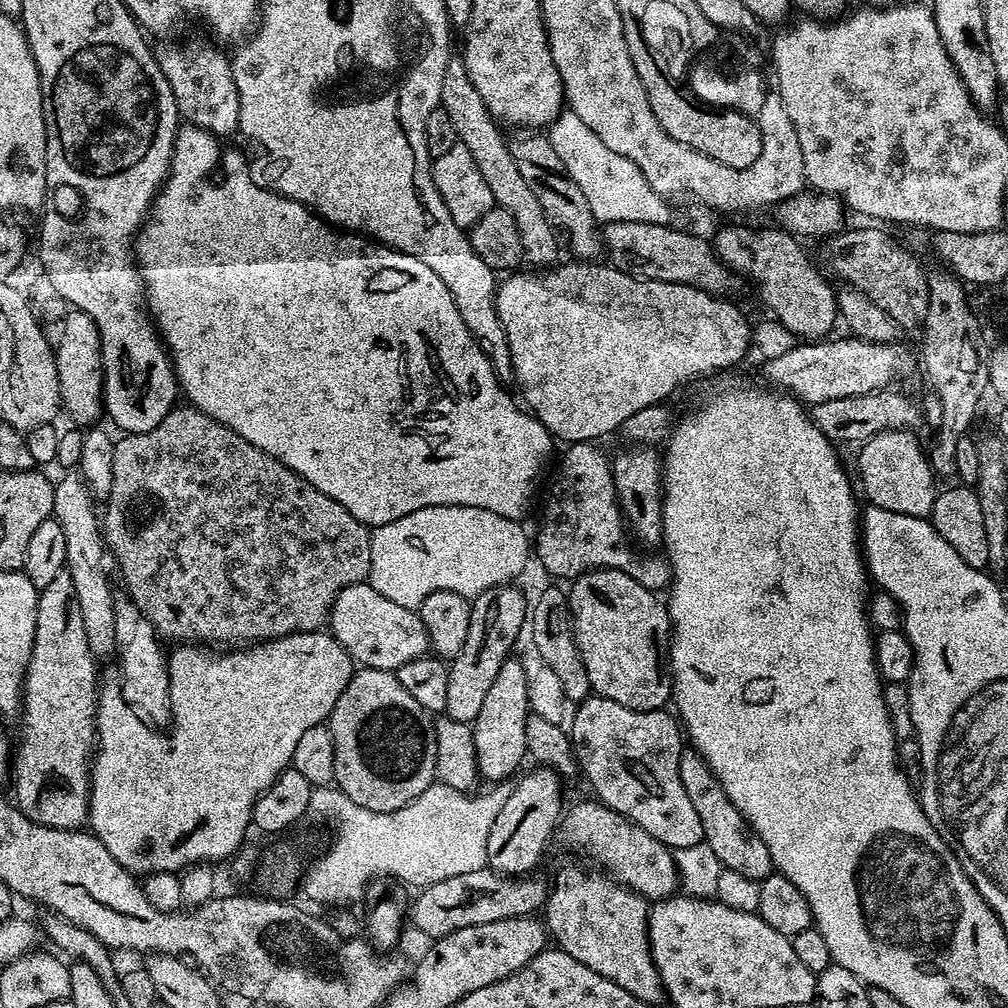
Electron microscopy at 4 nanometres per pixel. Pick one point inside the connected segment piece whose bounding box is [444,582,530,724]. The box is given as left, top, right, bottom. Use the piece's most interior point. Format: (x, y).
(498, 617)

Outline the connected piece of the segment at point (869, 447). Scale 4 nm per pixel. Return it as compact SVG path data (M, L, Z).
M912 430L877 432L859 445L860 457L856 464L871 507L894 510L894 514L931 517L938 488L932 485L934 469L929 453L920 449L916 434Z

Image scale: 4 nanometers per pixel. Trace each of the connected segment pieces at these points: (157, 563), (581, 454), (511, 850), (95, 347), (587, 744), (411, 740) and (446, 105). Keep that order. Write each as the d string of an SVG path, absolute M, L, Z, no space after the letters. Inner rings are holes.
M177 406L172 409L171 412L166 414L166 418L162 418L162 422L158 422L158 426L154 426L154 430L146 430L145 432L133 432L131 434L124 434L119 437L121 440L117 439L115 441L114 447L112 449L112 472L118 472L118 478L126 478L126 488L132 488L130 490L130 498L138 498L140 500L156 500L156 504L142 504L146 508L138 508L138 504L132 508L132 518L138 518L138 520L128 520L126 522L134 522L136 526L144 528L144 542L132 542L132 552L130 556L126 558L130 564L128 564L128 572L122 577L122 583L125 584L128 589L126 589L126 595L132 603L138 606L138 610L142 610L142 614L145 618L150 621L150 623L155 626L157 633L165 641L176 640L172 642L188 642L195 638L200 642L220 642L216 640L240 640L236 642L259 642L262 640L273 640L279 636L289 636L295 632L314 632L323 629L328 623L328 613L332 611L332 604L338 598L338 594L346 586L351 584L363 584L367 581L368 571L370 570L370 542L372 541L372 533L367 524L358 522L358 518L354 518L354 514L350 514L350 510L346 510L346 506L338 506L338 502L334 502L334 498L326 498L326 494L322 494L322 490L314 490L314 486L310 486L310 482L306 482L301 478L297 472L291 472L285 464L278 462L270 454L266 454L262 450L258 450L258 446L250 446L250 442L246 442L246 438L242 438L238 434L234 434L234 430L230 430L226 426L222 426L222 422L218 422L214 418L210 418L206 414L202 414L197 408L191 406Z
M572 442L560 460L560 477L556 493L544 512L540 533L534 536L534 556L552 576L575 578L596 568L617 568L630 574L639 584L653 590L669 587L672 570L667 559L659 555L643 560L628 549L624 541L626 520L616 500L616 484L612 480L612 464L604 452L592 442Z
M536 766L533 772L515 781L516 789L496 810L488 835L488 863L492 871L507 877L524 878L540 864L548 839L553 839L562 819L560 808L561 777L549 767Z
M69 311L63 317L64 329L60 332L60 341L54 344L56 354L55 364L58 374L55 383L60 383L58 400L64 408L83 426L92 426L102 416L104 402L104 358L100 352L100 335L98 326L94 326L94 318L90 314Z
M595 694L581 701L577 708L580 709L576 713L573 711L570 716L570 737L575 751L575 762L579 771L584 771L589 786L596 791L595 799L642 826L646 834L658 838L658 842L662 842L667 848L675 850L704 843L702 818L698 818L694 802L690 802L690 794L686 794L686 786L680 773L682 728L677 717L668 710L630 710L626 706L618 706L618 702L610 702L608 698Z
M363 666L357 667L353 671L346 690L342 690L342 698L338 698L338 702L334 702L334 710L328 715L326 726L334 738L335 787L344 792L346 798L350 798L350 802L354 802L366 810L371 812L393 812L398 810L402 806L406 806L414 798L418 798L418 794L425 792L436 780L436 726L433 717L422 706L418 706L418 702L414 702L414 697L404 689L402 682L398 682L395 672L378 670L377 668L365 668Z
M449 59L446 74L442 78L440 107L446 110L446 114L450 114L450 122L454 122L457 141L464 144L466 150L470 150L470 154L474 154L474 162L478 162L478 170L482 170L482 178L486 178L486 184L490 186L493 201L499 207L505 208L514 218L524 256L532 259L536 263L533 265L536 266L555 265L561 244L557 229L552 227L546 214L542 214L542 206L538 203L538 198L534 198L534 190L526 186L516 160L512 156L509 141L507 139L504 141L496 118L482 102L478 90L474 90L474 82L470 82L470 74L466 74L463 59Z

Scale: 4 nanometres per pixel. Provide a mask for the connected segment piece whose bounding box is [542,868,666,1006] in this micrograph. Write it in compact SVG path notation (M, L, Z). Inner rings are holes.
M564 868L557 874L556 885L551 885L547 904L542 909L547 935L551 939L553 936L560 951L570 954L570 958L578 958L578 962L590 966L590 970L630 990L634 998L655 1006L660 999L665 999L666 993L652 956L649 901L596 872Z

